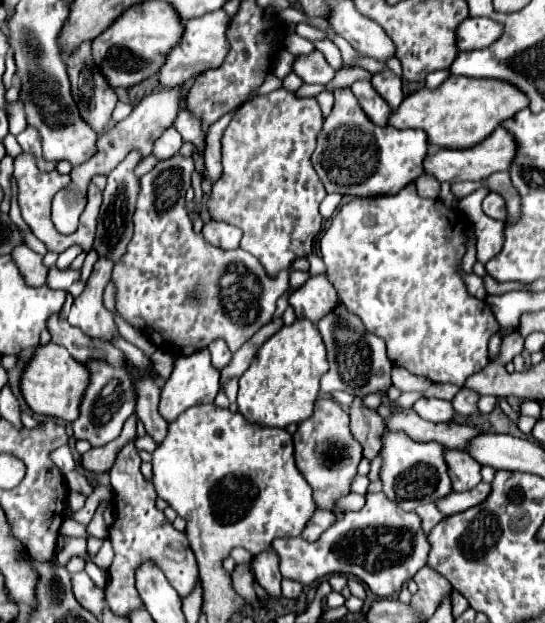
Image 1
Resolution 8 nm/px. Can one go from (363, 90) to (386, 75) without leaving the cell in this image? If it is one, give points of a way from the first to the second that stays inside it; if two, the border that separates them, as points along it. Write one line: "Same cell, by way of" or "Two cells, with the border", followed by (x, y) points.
Two cells, with the border (370, 81), (374, 90), (393, 109)

